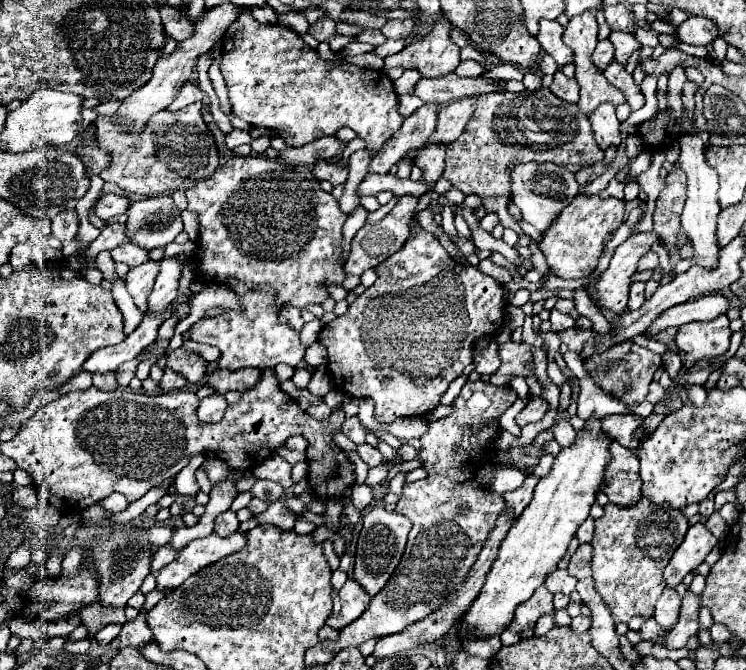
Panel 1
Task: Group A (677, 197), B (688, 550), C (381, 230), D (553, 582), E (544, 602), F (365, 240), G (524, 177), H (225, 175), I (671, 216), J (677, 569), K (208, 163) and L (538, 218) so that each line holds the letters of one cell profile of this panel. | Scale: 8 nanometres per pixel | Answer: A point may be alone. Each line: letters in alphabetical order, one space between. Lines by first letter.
A I
B J
C F
D
E
G L
H
K

